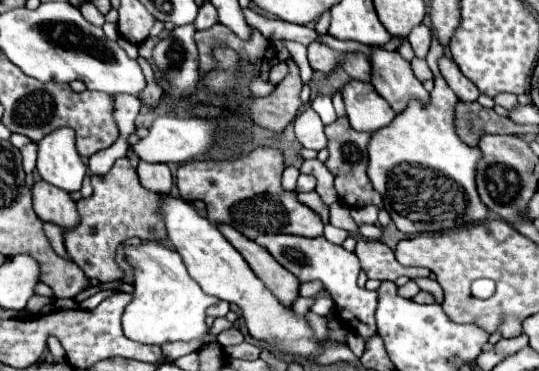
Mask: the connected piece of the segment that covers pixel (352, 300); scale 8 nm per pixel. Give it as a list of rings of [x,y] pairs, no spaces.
[[[264,234],[256,236],[256,244],[268,248],[268,252],[288,270],[292,272],[300,282],[322,282],[324,290],[330,292],[334,304],[336,304],[336,318],[352,330],[358,332],[364,340],[378,334],[376,330],[376,304],[378,304],[378,292],[368,292],[366,288],[358,288],[358,258],[354,252],[344,250],[342,246],[336,246],[328,242],[324,236],[320,238],[300,238],[290,234]]]

